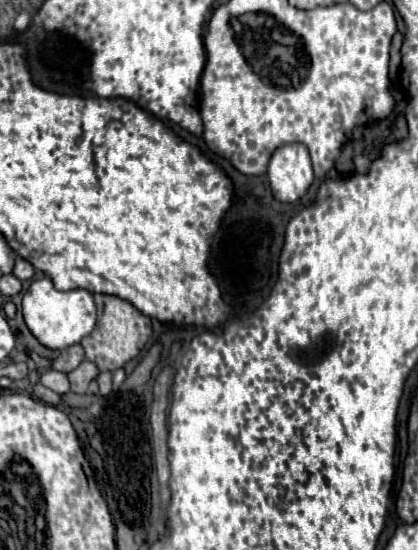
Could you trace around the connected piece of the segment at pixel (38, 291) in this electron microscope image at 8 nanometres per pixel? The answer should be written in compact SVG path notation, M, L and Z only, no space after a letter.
M49 277L37 279L31 283L27 293L23 295L23 319L35 339L47 349L67 349L79 343L85 335L89 335L95 327L95 303L93 295L87 289L73 291L57 291Z

